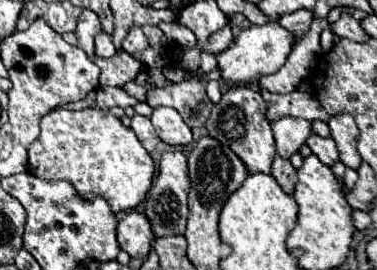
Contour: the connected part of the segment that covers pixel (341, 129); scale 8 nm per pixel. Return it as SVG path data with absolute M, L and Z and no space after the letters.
M337 115L329 119L329 129L331 129L331 137L337 143L339 149L339 157L341 163L345 167L351 169L359 169L361 165L361 157L357 153L357 137L359 137L359 129L355 125L355 119L351 115Z

